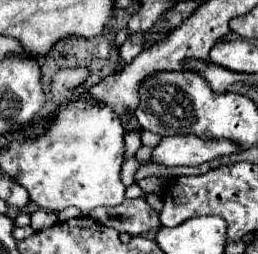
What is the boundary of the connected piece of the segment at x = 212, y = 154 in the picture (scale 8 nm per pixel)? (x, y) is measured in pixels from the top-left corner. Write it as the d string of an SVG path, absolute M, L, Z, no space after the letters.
M174 135L174 137L164 137L152 151L152 157L150 161L156 163L156 165L164 165L164 167L182 167L182 165L202 165L204 161L212 161L220 155L230 155L234 151L240 151L240 149L234 149L234 145L226 145L224 141L202 141L200 137L194 137L194 135Z

